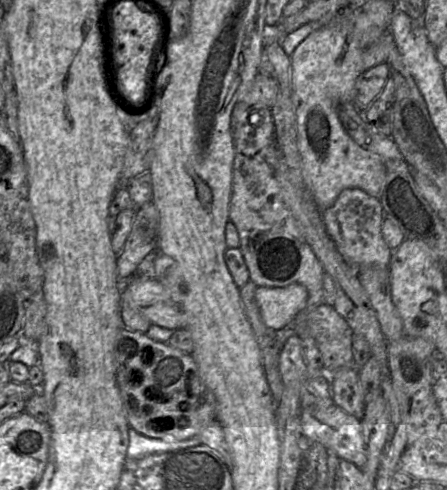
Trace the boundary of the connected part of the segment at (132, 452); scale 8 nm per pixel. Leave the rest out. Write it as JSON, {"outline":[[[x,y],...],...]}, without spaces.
{"outline":[[[130,429],[127,461],[139,459],[151,454],[173,452],[181,449],[196,447],[198,445],[200,445],[200,441],[197,437],[168,442],[144,436],[139,432]]]}

